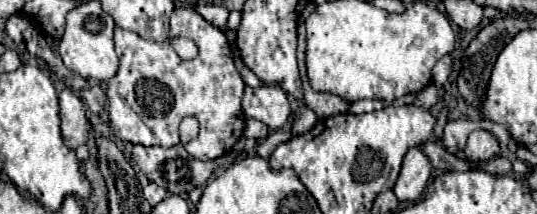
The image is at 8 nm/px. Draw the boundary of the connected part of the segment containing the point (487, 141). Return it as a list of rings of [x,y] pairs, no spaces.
[[[475,129],[469,135],[469,145],[465,145],[465,157],[471,163],[485,163],[499,153],[499,141],[485,129]]]

